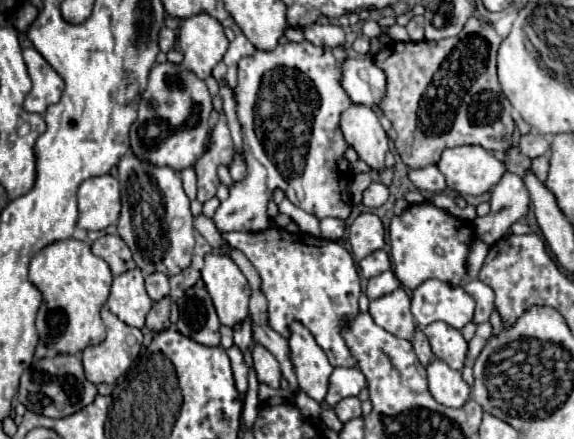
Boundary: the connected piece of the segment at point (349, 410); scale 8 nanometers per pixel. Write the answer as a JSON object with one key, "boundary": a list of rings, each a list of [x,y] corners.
{"boundary":[[[349,397],[349,399],[341,399],[341,403],[337,403],[335,407],[335,415],[347,423],[355,417],[361,417],[361,401],[357,397]]]}

